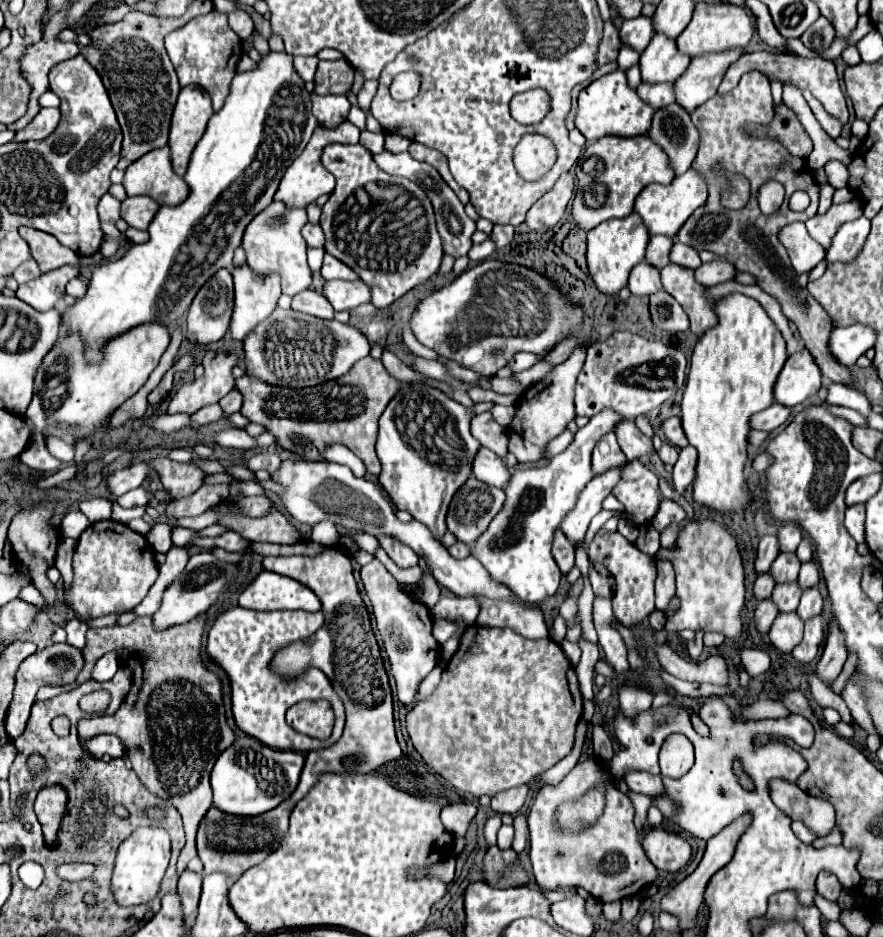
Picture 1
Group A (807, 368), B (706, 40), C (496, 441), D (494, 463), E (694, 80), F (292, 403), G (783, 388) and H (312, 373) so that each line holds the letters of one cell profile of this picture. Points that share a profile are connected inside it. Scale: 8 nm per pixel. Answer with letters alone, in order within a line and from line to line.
A G
B
C
D
E
F
H

